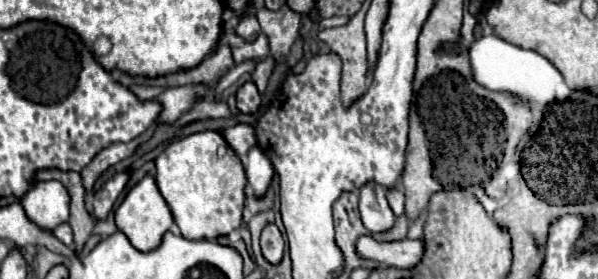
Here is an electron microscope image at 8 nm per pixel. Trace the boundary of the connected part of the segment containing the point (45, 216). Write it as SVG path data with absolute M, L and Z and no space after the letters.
M59 180L37 182L19 202L27 218L49 234L69 218L69 194Z

